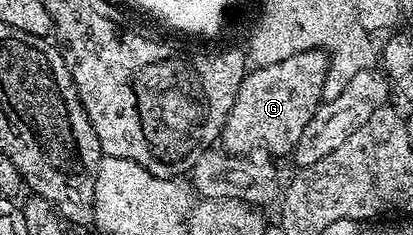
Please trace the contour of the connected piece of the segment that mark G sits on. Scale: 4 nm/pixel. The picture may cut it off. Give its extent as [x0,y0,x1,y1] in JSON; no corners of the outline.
[220,50,329,157]

